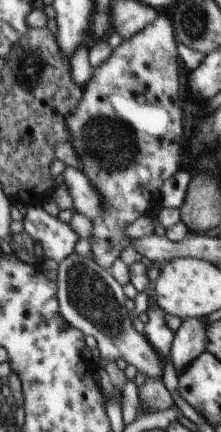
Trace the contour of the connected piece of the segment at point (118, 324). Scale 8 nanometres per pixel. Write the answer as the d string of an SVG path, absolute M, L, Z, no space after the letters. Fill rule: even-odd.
M72 253L59 263L57 271L55 286L60 314L70 326L97 341L101 353L99 366L123 359L148 378L161 379L164 374L164 358L155 352L146 336L133 327L129 320L129 310L125 307L124 288L111 276L109 270L101 268L91 258Z

